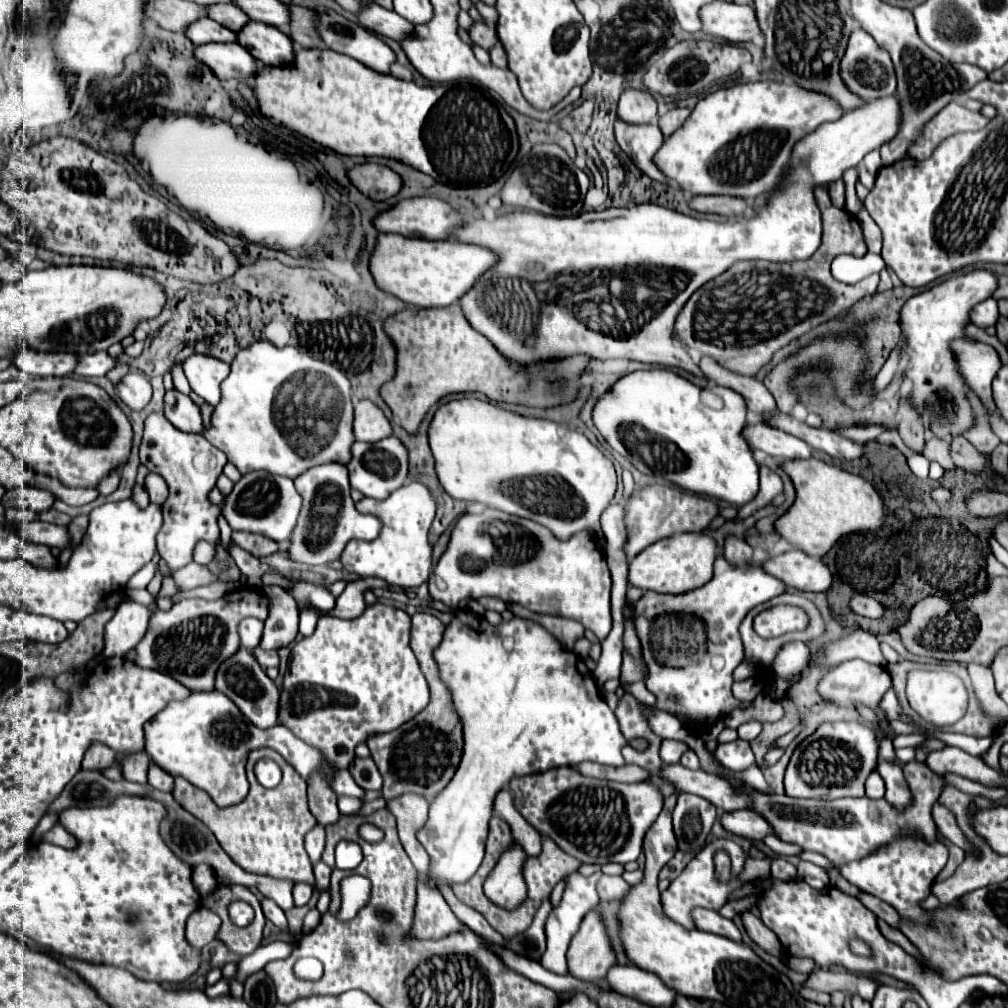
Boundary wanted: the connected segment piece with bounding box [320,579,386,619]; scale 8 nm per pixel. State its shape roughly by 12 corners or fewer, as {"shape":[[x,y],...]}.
{"shape":[[358,579],[346,585],[332,615],[354,619],[364,611],[364,591],[386,587],[378,579]]}

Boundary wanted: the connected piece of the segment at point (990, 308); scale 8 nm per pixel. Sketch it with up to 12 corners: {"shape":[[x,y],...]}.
{"shape":[[986,299],[970,313],[976,327],[996,325],[996,299]]}

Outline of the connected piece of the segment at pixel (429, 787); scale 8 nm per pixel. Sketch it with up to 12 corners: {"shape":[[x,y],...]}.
{"shape":[[412,615],[430,703],[372,735],[386,801],[434,799],[464,751],[462,721],[432,651],[446,625]]}

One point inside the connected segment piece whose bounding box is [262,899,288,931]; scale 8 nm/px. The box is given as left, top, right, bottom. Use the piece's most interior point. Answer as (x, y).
(273, 913)

